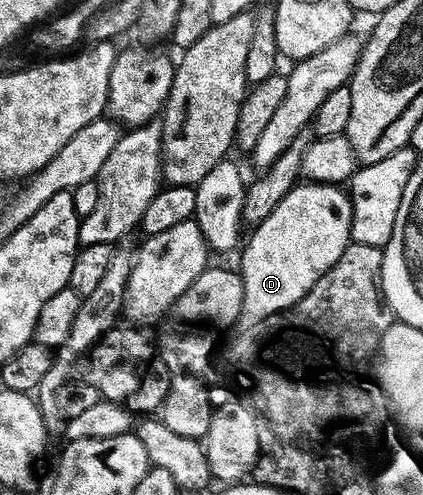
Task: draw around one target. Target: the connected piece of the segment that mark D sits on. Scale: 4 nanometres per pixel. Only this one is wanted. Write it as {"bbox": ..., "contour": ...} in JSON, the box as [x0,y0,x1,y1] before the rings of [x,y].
{"bbox":[239,181,353,327],"contour":[[[308,181],[293,186],[279,201],[279,205],[271,209],[269,216],[252,228],[253,236],[241,255],[239,274],[243,295],[240,326],[249,327],[264,319],[272,320],[296,305],[310,291],[311,285],[315,285],[315,281],[319,281],[319,277],[323,277],[323,273],[327,273],[327,269],[331,269],[331,265],[339,261],[339,257],[349,246],[349,221],[352,215],[353,206],[349,196],[340,186]]]}

